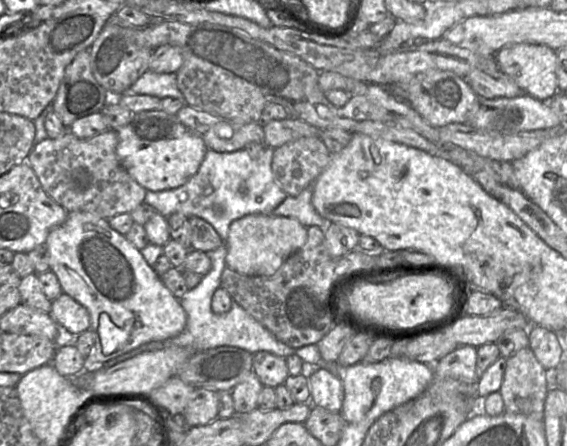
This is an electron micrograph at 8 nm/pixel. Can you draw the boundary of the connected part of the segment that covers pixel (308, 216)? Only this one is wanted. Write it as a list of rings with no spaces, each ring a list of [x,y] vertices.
[[[312,187],[306,188],[298,196],[287,196],[270,214],[292,217],[305,227],[317,226],[323,231],[332,223],[315,210],[312,204]]]

